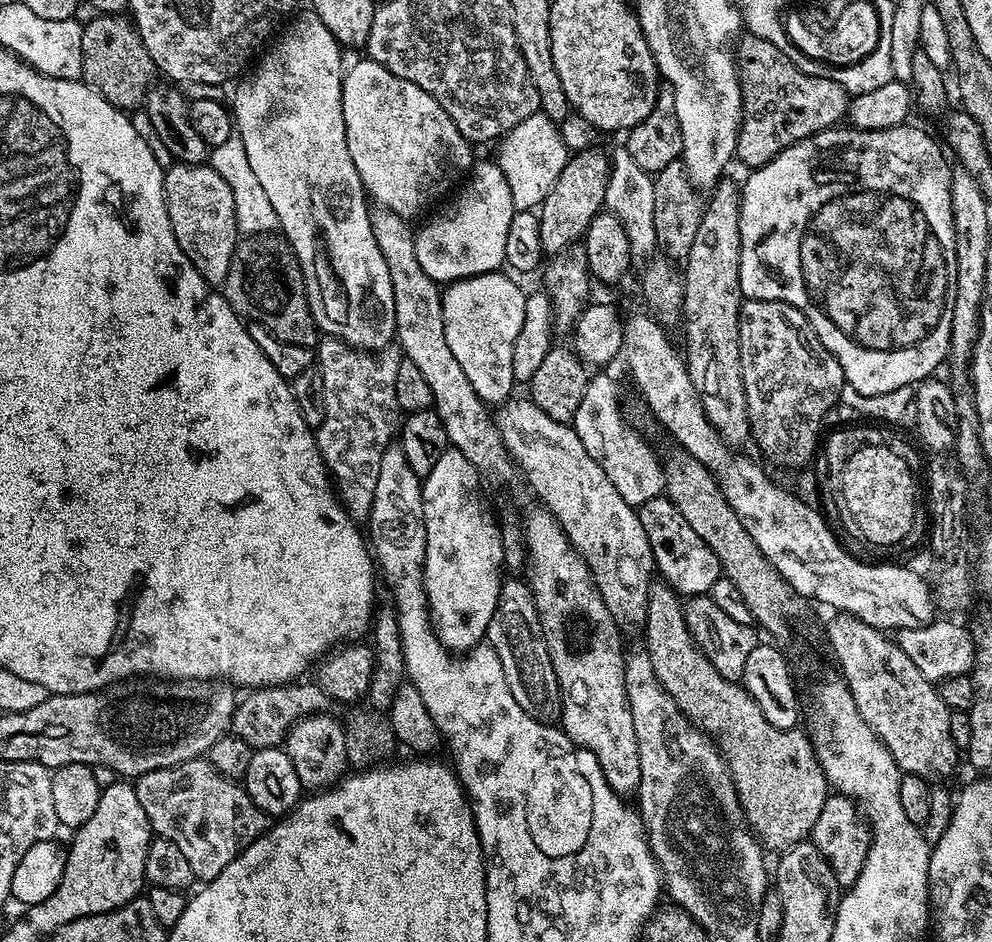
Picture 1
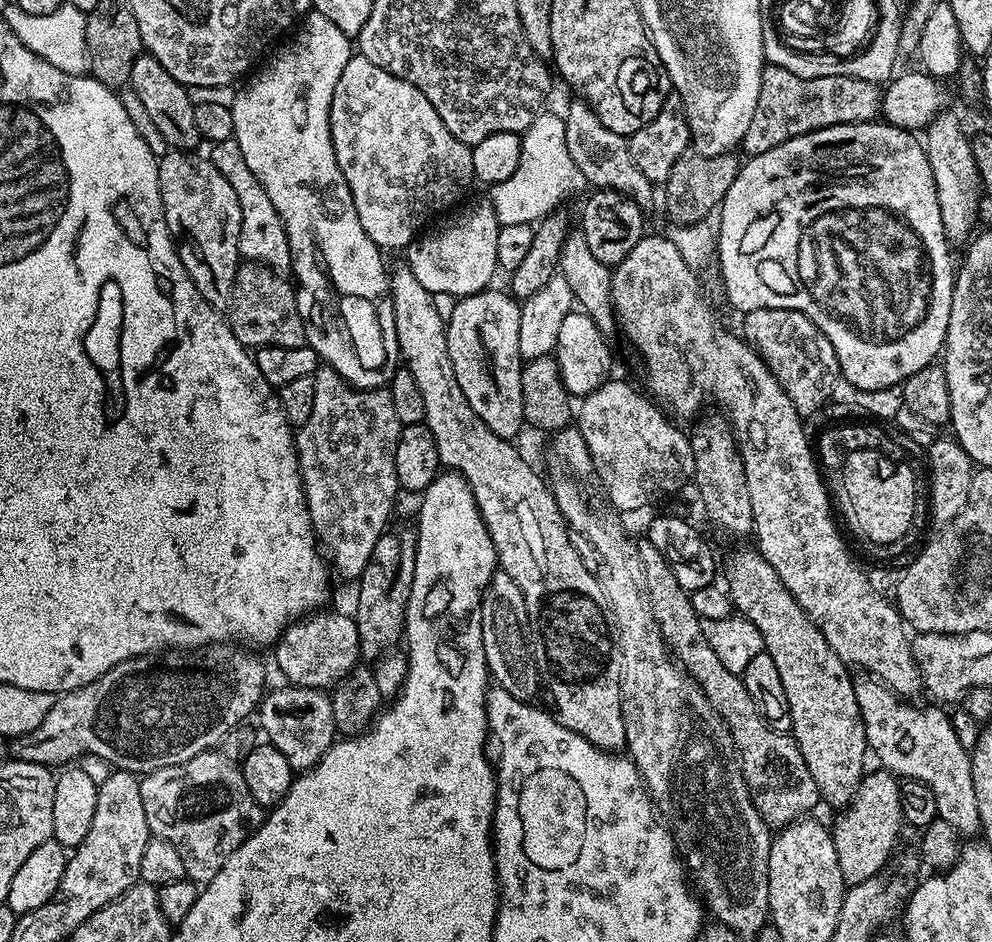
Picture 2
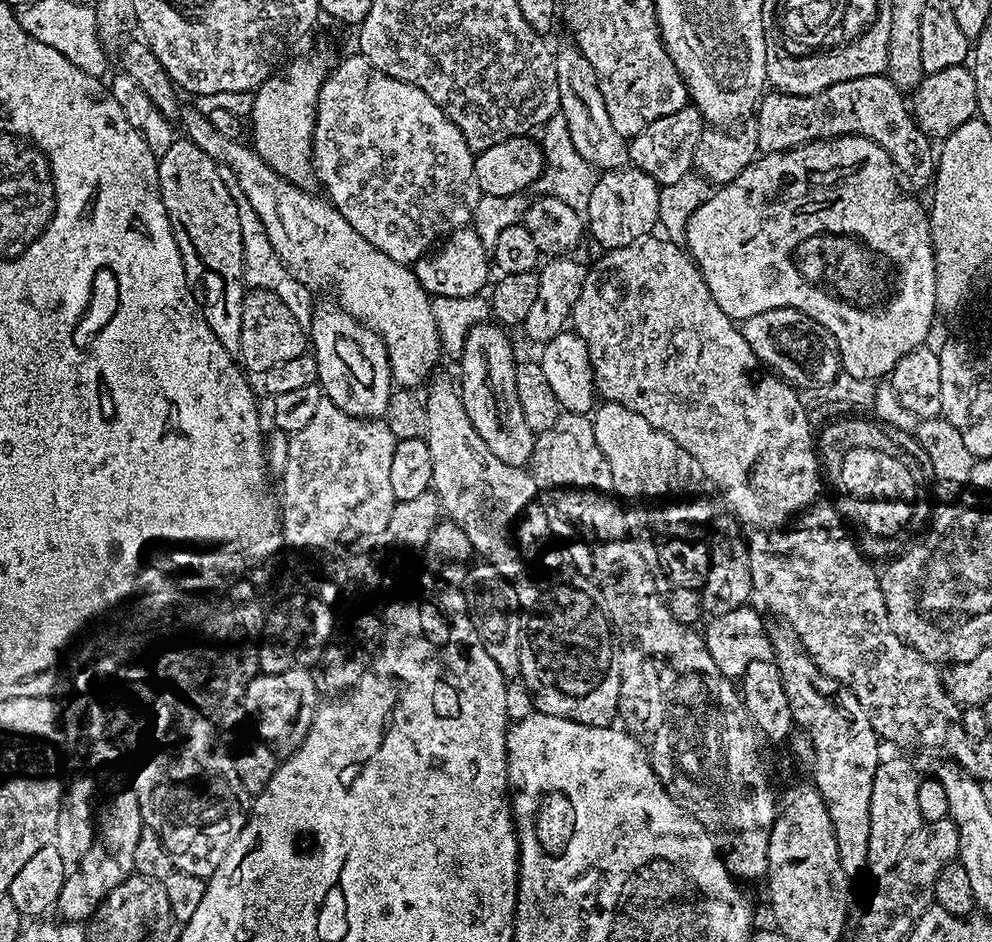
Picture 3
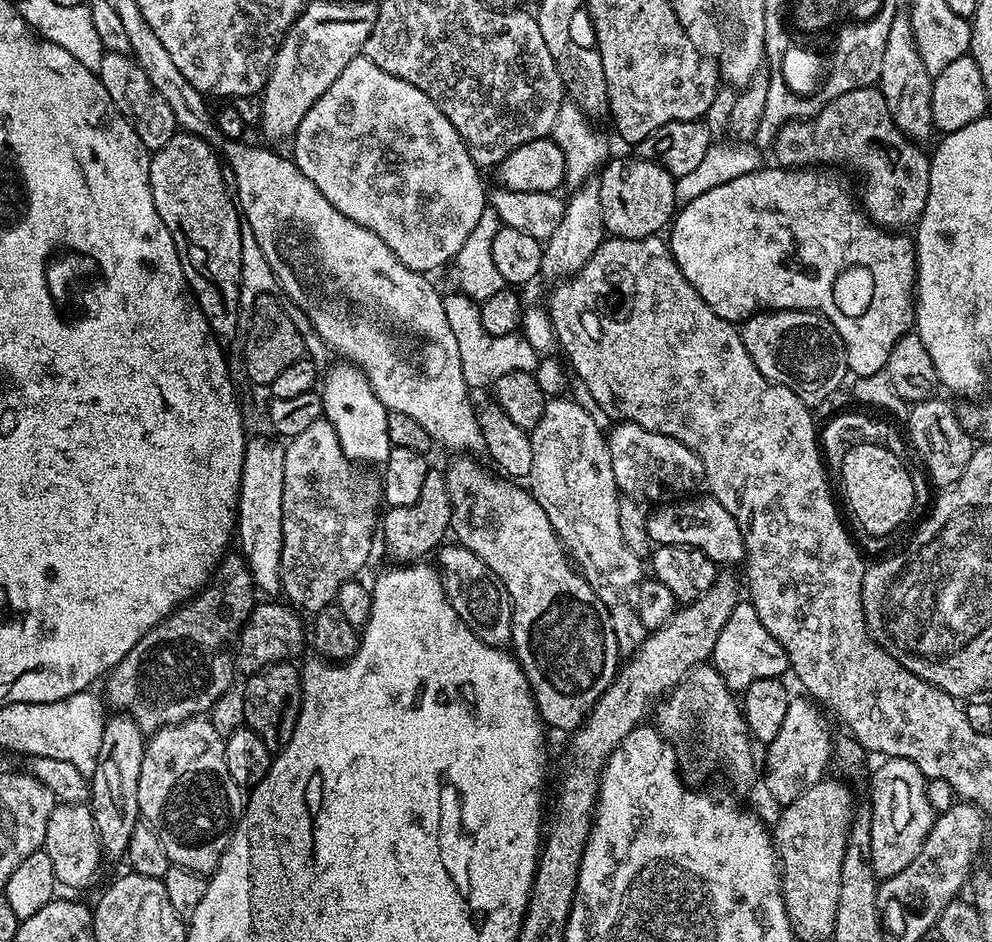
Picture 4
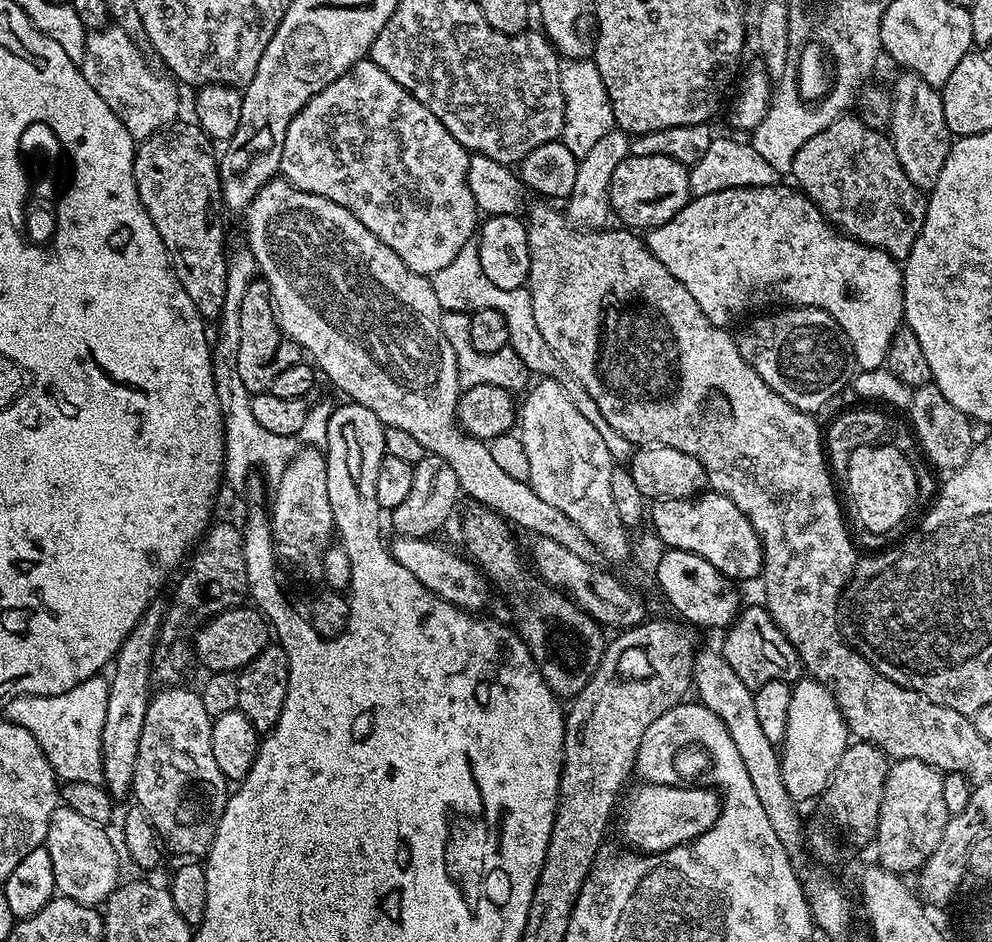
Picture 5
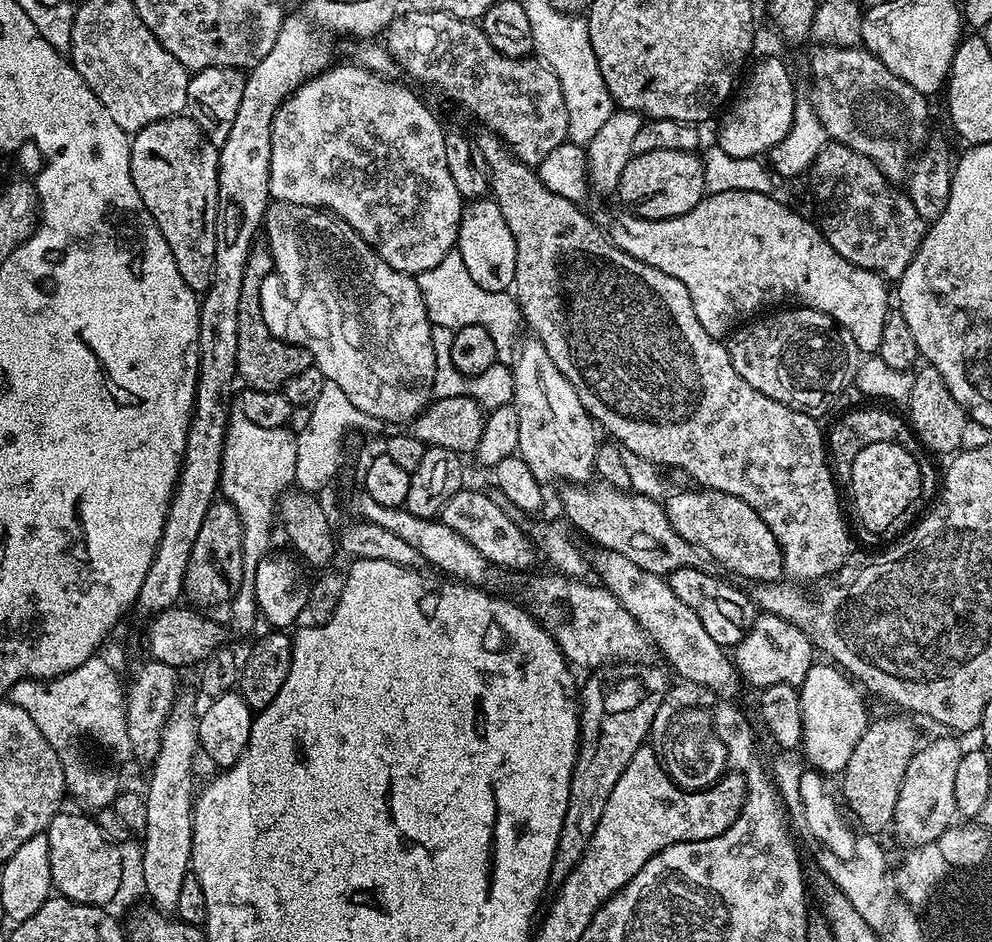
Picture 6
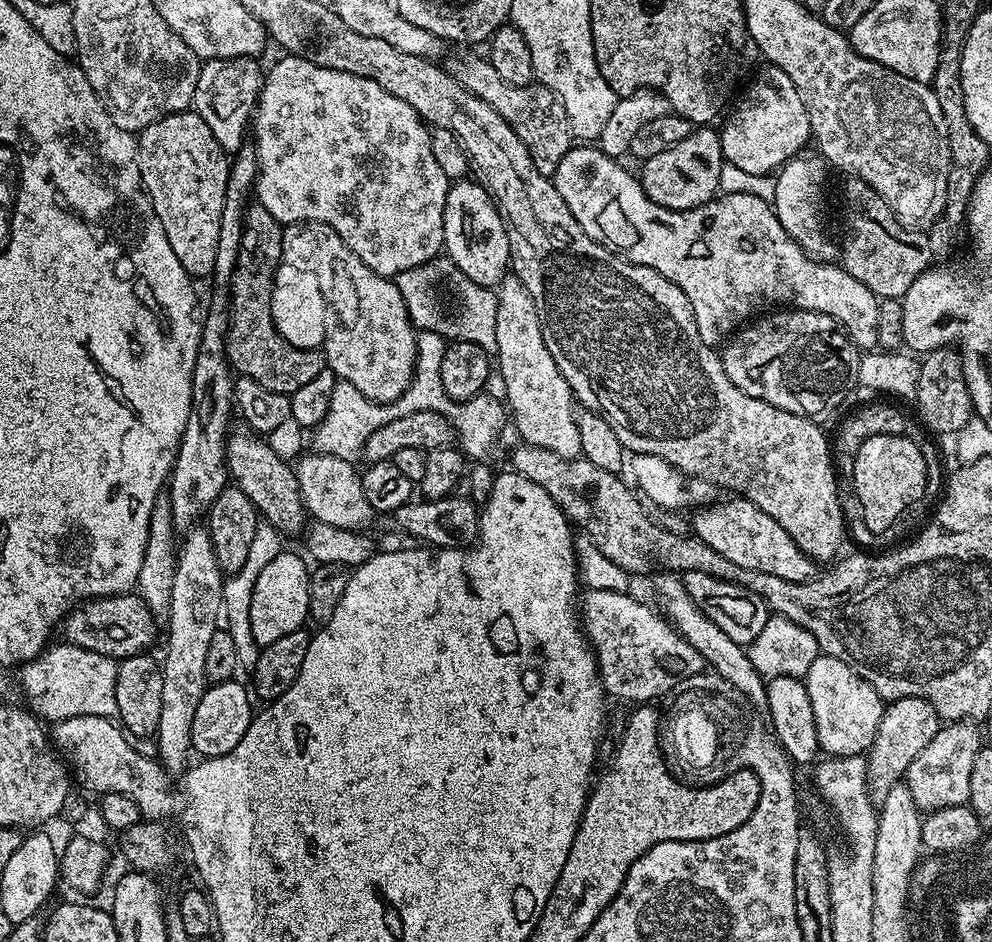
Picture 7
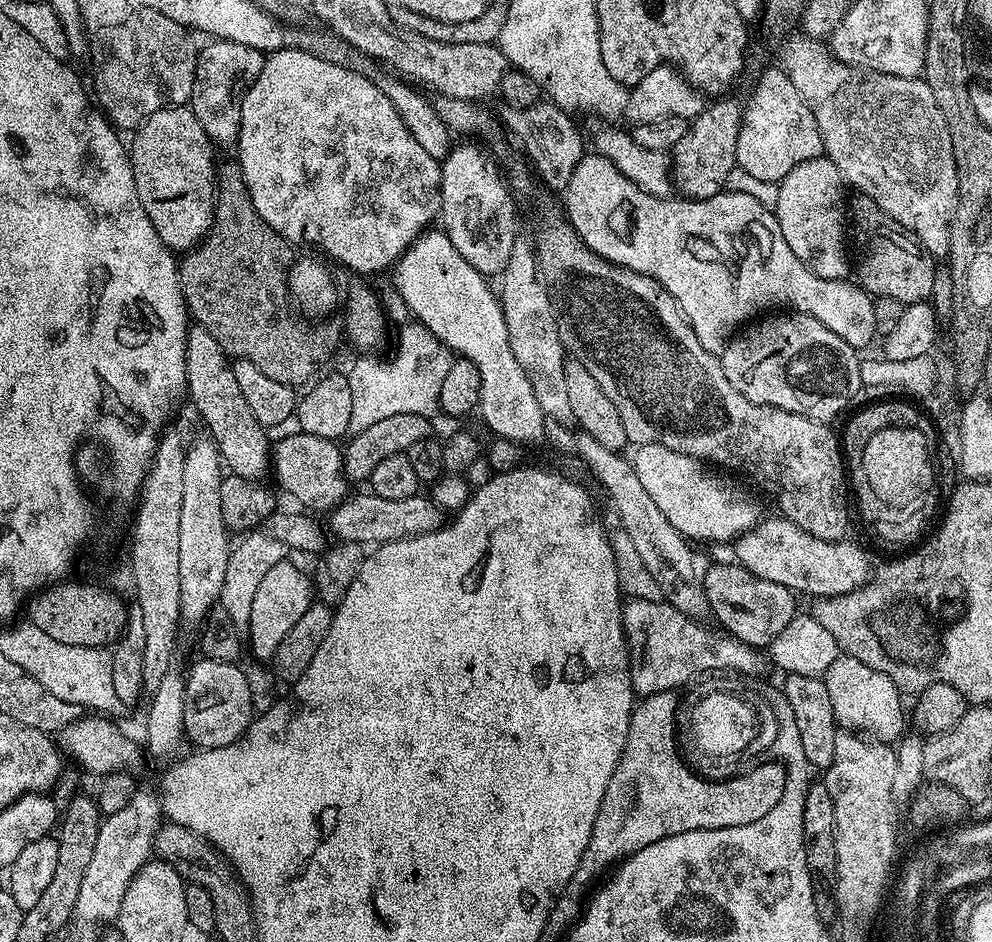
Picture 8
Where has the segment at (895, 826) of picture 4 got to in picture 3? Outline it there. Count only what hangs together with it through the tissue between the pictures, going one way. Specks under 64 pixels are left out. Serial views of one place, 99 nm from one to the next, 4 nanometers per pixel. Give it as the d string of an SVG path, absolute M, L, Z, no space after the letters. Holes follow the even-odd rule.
M881 759L878 770L874 774L874 790L870 794L870 838L868 839L867 871L873 872L873 877L885 876L891 868L902 858L902 850L914 830L918 830L922 823L918 808L918 786L921 777L916 776L916 768L908 760Z

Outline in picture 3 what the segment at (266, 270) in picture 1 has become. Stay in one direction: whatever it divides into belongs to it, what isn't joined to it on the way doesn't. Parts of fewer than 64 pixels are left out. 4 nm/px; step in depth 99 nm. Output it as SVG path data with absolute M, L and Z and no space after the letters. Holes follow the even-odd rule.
M252 288L245 291L242 302L242 338L238 360L249 373L263 374L278 362L305 355L310 348L309 333L291 314L286 303L270 290Z

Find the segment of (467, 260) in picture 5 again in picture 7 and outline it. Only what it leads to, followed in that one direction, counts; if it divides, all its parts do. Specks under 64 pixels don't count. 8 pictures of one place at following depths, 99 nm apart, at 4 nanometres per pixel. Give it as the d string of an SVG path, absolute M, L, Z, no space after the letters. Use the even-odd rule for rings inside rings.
M447 258L437 259L411 268L405 272L399 272L394 277L398 290L406 302L406 310L413 325L417 329L437 332L449 341L462 341L476 343L489 354L496 351L496 298L497 293L492 288L483 288L475 284L470 278L463 276L456 265ZM444 276L448 279L450 287L456 291L456 304L460 312L448 316L448 310L444 306L444 300L436 287L443 282Z

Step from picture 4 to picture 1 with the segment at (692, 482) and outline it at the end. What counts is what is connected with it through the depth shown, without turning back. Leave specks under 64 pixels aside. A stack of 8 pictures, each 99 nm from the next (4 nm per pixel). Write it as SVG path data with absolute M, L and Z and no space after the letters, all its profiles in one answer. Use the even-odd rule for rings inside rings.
M593 375L586 386L586 394L582 394L582 402L578 406L578 414L574 414L571 425L576 429L578 438L582 438L582 446L586 446L586 454L602 466L606 478L614 484L614 490L626 498L626 502L639 506L650 502L650 498L664 492L664 465L661 457L656 457L656 452L624 421L624 412L620 409L620 388L608 376Z

